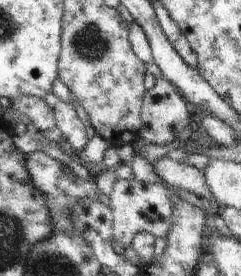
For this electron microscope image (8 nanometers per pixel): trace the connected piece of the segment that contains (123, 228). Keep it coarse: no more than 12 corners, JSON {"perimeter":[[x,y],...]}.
{"perimeter":[[116,179],[110,240],[124,250],[138,232],[164,238],[172,188]]}

